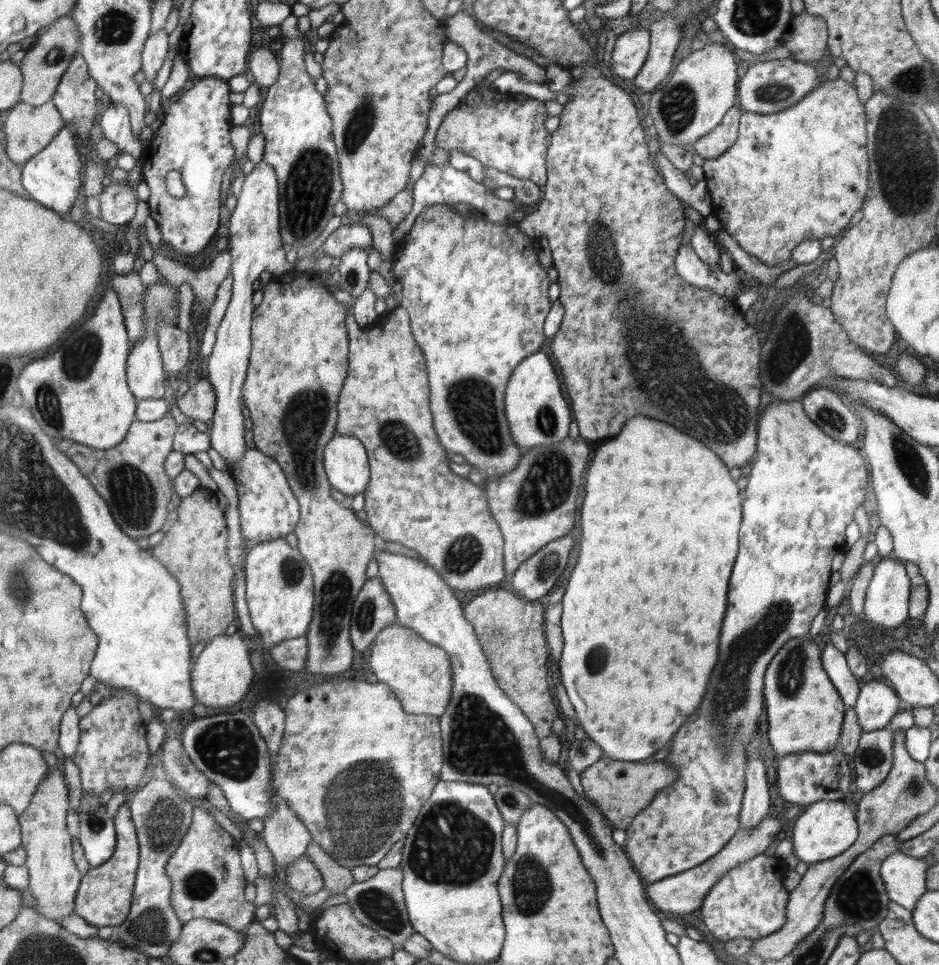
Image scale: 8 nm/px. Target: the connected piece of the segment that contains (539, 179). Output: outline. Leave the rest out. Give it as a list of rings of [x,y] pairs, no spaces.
[[[492,86],[474,88],[446,114],[438,127],[435,144],[448,153],[461,150],[485,167],[532,180],[543,189],[547,183],[546,157],[551,141],[551,133],[545,127],[548,118],[548,111],[537,99],[520,102],[515,96],[498,92]]]

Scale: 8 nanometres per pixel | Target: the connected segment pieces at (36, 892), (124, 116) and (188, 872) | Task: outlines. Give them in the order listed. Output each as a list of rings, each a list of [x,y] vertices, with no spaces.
[[[59,770],[48,771],[44,782],[38,786],[29,808],[18,818],[21,826],[21,848],[26,852],[29,874],[28,890],[36,898],[34,910],[46,920],[60,922],[74,914],[75,896],[83,874],[72,856],[72,839],[66,829],[69,808],[69,790]]]
[[[110,103],[109,108],[100,116],[99,123],[105,138],[118,146],[120,154],[129,154],[135,159],[142,157],[142,141],[133,133],[125,106]]]
[[[202,807],[192,810],[193,823],[165,869],[171,880],[171,905],[182,925],[194,918],[206,918],[234,930],[250,927],[256,908],[244,897],[248,883],[241,867],[239,844]]]

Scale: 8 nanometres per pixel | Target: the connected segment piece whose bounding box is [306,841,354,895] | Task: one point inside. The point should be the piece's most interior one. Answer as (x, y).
(337, 878)

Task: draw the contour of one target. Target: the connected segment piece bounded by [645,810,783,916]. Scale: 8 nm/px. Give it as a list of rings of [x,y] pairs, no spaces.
[[[773,810],[772,813],[766,815],[764,821],[758,826],[747,830],[747,828],[740,828],[737,830],[736,835],[728,841],[728,844],[720,850],[714,857],[705,860],[702,864],[691,868],[690,870],[685,870],[684,872],[680,872],[678,874],[673,874],[672,876],[662,878],[662,880],[658,880],[653,883],[649,883],[645,887],[645,893],[647,894],[647,898],[650,898],[650,902],[656,907],[656,909],[660,910],[662,913],[670,913],[676,914],[677,916],[694,913],[695,911],[699,911],[700,907],[702,907],[702,903],[706,895],[712,890],[712,887],[731,869],[751,858],[758,856],[758,854],[763,854],[768,847],[776,840],[776,836],[779,834],[781,829],[783,828],[782,818],[778,816],[774,816]]]

